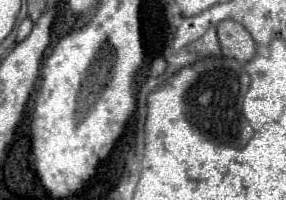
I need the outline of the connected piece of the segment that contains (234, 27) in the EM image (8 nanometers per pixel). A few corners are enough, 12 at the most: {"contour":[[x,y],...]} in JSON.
{"contour":[[236,21],[218,25],[222,55],[248,63],[256,43]]}

